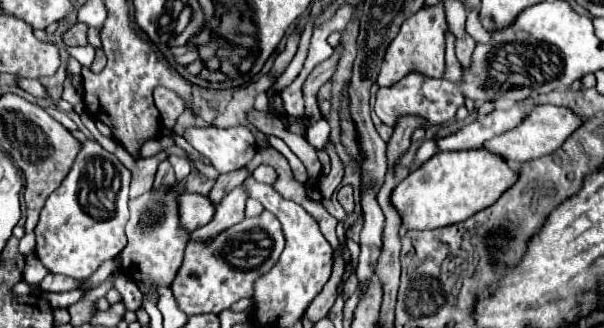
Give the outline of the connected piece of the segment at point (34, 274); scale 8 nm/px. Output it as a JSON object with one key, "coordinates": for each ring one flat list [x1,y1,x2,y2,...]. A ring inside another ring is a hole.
{"coordinates":[[36,254,26,256,23,279,31,284,40,284,49,271,42,265]]}

